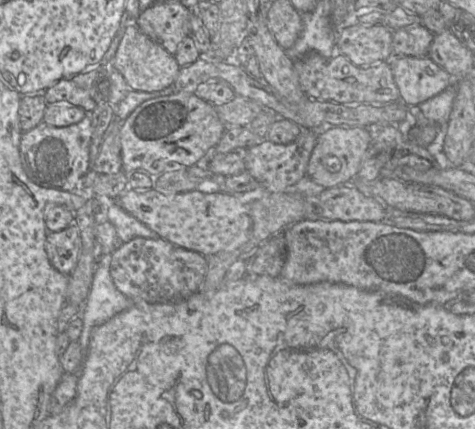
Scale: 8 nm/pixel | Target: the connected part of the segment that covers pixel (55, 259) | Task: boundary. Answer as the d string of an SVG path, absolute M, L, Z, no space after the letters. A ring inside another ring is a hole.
M75 224L47 234L45 250L51 265L61 274L69 276L77 265L81 238Z

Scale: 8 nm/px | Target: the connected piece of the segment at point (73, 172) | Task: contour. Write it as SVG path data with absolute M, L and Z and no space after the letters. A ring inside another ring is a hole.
M89 114L73 125L54 127L42 121L35 128L23 132L20 141L20 157L25 173L35 184L44 188L72 193L77 184L82 187L83 176L90 170L91 133Z

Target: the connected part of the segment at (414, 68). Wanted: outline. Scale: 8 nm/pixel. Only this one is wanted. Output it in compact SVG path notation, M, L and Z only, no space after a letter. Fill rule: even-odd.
M428 56L393 57L389 62L401 101L408 107L418 106L456 82Z

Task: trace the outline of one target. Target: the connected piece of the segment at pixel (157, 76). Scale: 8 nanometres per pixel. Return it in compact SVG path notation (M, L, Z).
M135 23L126 27L112 58L112 67L122 74L131 90L144 92L159 91L168 87L174 82L180 69L175 56L142 33Z

